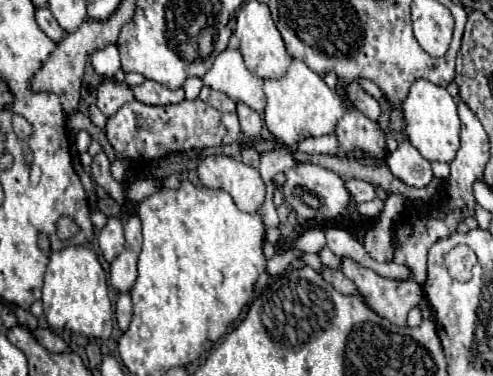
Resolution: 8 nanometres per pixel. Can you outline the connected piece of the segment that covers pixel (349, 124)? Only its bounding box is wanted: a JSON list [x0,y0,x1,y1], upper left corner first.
[334,108,386,158]

